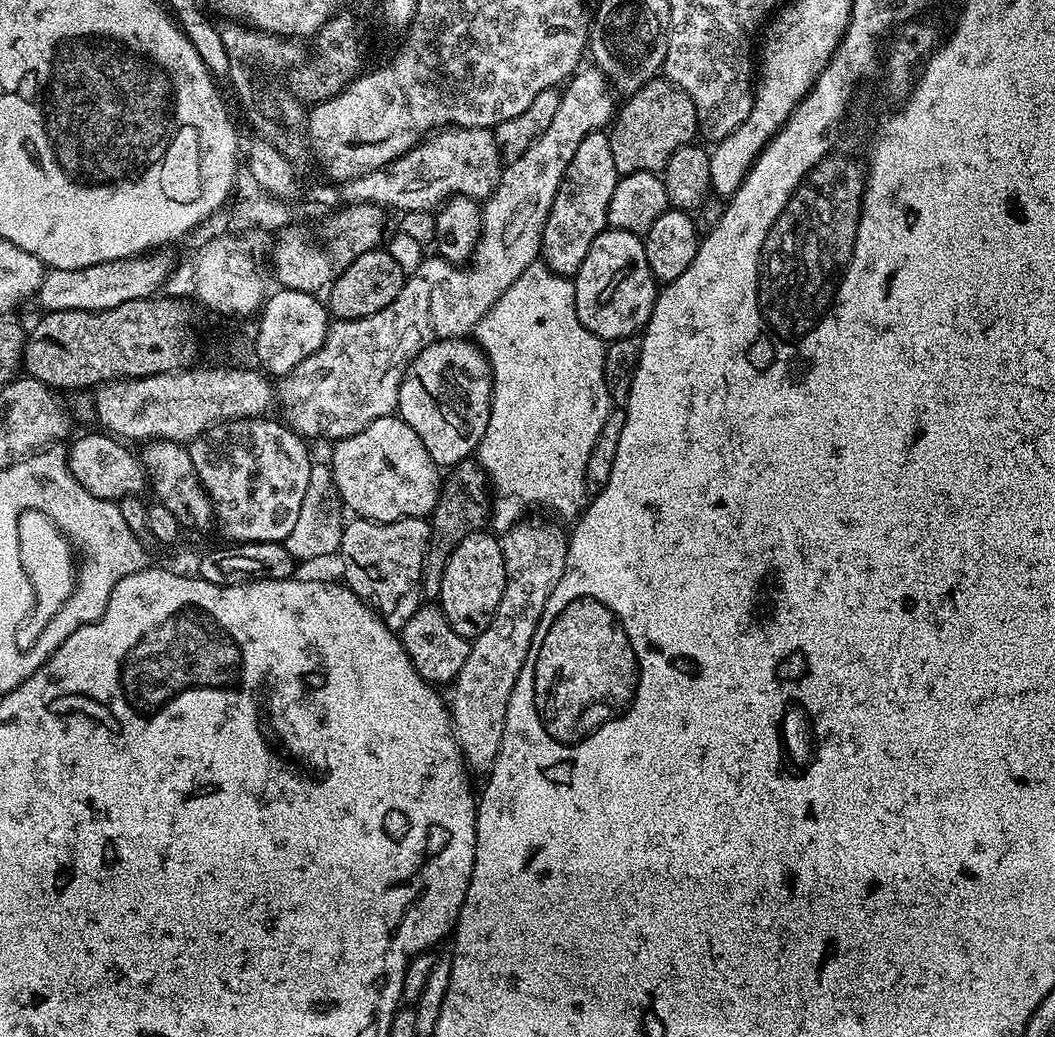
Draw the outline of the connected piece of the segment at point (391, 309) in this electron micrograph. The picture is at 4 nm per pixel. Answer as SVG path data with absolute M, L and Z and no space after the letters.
M595 66L581 67L579 71L577 71L575 75L563 85L562 91L560 92L560 101L558 102L558 111L555 112L554 118L550 122L550 126L546 126L546 130L543 134L539 136L539 138L537 138L519 158L511 161L511 163L501 171L498 186L492 192L491 196L483 201L480 214L480 241L477 242L475 250L472 251L471 263L467 266L461 266L458 264L451 264L449 260L444 259L444 257L439 254L432 254L432 257L429 255L422 260L420 265L418 265L416 272L411 273L411 275L405 279L402 290L398 294L398 298L394 298L394 302L390 302L390 306L386 306L386 310L378 310L378 314L370 314L366 318L358 318L357 320L336 320L335 323L329 327L326 338L322 342L320 349L314 354L310 354L310 358L306 358L306 362L299 364L294 371L287 372L285 376L279 377L278 383L274 388L274 396L278 401L278 404L281 404L281 406L284 407L285 417L283 416L283 419L292 431L297 432L298 435L305 438L321 436L324 440L335 442L337 440L345 440L347 436L358 434L363 428L370 426L370 422L374 422L383 416L393 415L393 413L397 411L400 403L402 378L406 374L406 370L410 366L412 359L426 346L430 346L439 340L454 340L467 337L469 333L475 329L476 323L488 313L490 306L494 306L494 302L498 302L498 298L502 298L502 294L510 287L510 285L512 285L514 278L518 278L518 274L522 274L522 270L526 270L526 266L533 264L533 262L541 255L540 243L542 242L542 234L544 233L544 227L546 226L546 218L550 214L550 206L554 206L554 198L558 194L558 186L564 180L564 175L568 169L570 158L574 158L574 150L578 150L578 142L582 142L582 138L586 134L601 131L601 129L613 119L614 104L612 108L612 96L614 97L613 89L610 87L608 79L606 79L600 72L599 68Z

